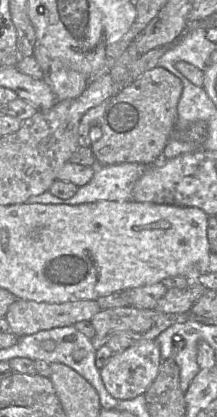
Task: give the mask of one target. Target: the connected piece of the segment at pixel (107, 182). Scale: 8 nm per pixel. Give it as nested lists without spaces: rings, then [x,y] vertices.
[[[96,161],[94,165],[91,166],[94,168],[92,180],[88,184],[78,188],[73,197],[61,199],[52,195],[49,191],[46,191],[40,195],[29,197],[26,203],[78,205],[98,201],[130,201],[132,200],[132,192],[135,183],[144,174],[148,166],[149,165],[140,163],[101,165]]]

